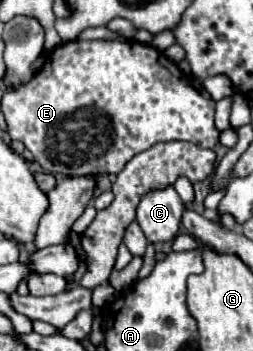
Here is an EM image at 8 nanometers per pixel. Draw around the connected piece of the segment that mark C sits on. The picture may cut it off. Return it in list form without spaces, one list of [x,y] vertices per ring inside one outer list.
[[[167,186],[149,190],[141,198],[135,220],[139,222],[149,242],[169,242],[177,236],[183,210],[183,200],[173,186]]]

